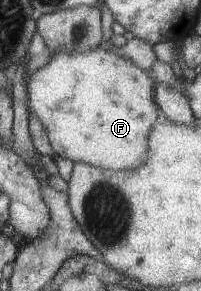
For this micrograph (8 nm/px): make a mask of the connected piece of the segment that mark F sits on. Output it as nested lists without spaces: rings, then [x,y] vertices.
[[[106,44],[81,51],[68,51],[59,46],[51,52],[45,66],[33,70],[25,84],[26,107],[43,126],[55,156],[72,162],[110,170],[139,168],[147,158],[147,134],[151,124],[162,119],[161,109],[154,100],[153,77],[132,61],[114,54]]]

